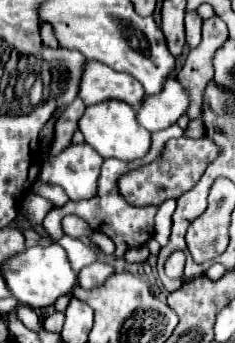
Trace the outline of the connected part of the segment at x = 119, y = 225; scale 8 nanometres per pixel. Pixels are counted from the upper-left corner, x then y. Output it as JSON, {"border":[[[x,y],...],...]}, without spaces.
{"border":[[[173,124],[169,128],[155,132],[151,134],[151,147],[146,156],[142,159],[135,160],[132,162],[121,162],[117,158],[105,158],[103,160],[103,166],[101,166],[101,176],[97,180],[97,196],[93,196],[93,200],[79,200],[79,202],[73,202],[69,200],[65,206],[61,208],[53,208],[45,220],[43,220],[43,228],[45,232],[51,236],[53,242],[58,242],[62,238],[61,232],[61,218],[73,214],[85,220],[89,227],[95,230],[101,230],[103,234],[107,234],[113,242],[115,242],[115,258],[123,258],[123,254],[129,250],[129,248],[141,248],[145,246],[151,238],[153,238],[153,216],[157,212],[155,206],[147,206],[147,208],[135,208],[135,206],[129,206],[123,196],[117,192],[117,178],[133,168],[140,168],[150,164],[159,158],[164,145],[171,138],[177,138],[184,136],[185,131],[178,126]]]}

